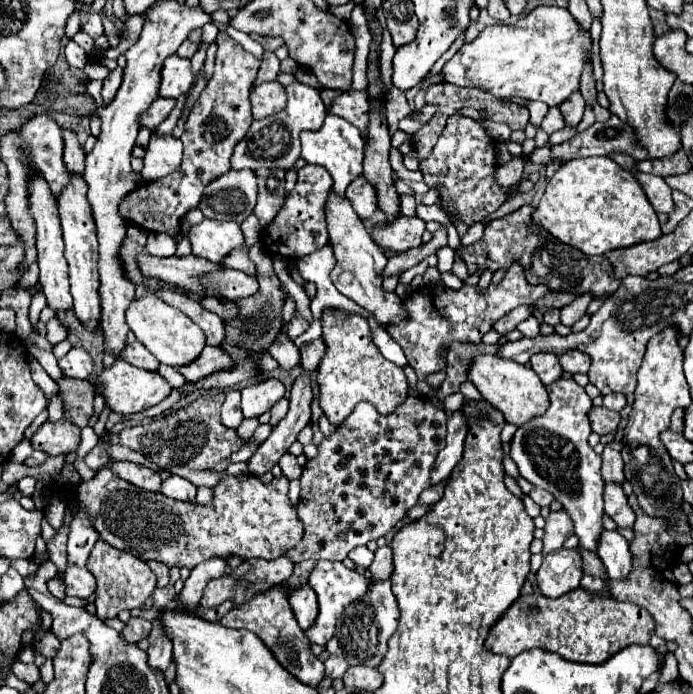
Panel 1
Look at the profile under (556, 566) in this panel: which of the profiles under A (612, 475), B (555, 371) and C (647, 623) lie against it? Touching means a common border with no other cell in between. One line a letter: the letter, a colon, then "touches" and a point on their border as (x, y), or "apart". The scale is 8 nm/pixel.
A: apart
B: apart
C: touches (560, 595)

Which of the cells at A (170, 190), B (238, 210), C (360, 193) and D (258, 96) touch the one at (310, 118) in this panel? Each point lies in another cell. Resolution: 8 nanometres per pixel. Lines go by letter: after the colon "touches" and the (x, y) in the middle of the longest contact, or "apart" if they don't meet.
A: touches (236, 144)
B: touches (243, 169)
C: apart
D: touches (278, 111)

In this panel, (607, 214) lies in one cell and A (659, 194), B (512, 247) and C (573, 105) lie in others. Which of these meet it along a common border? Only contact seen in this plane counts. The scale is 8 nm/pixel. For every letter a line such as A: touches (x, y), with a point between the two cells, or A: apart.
A: touches (644, 192)
B: touches (561, 241)
C: apart

